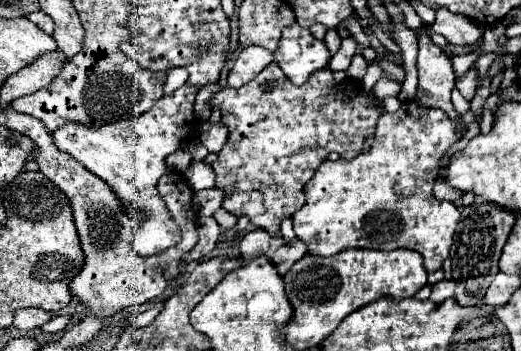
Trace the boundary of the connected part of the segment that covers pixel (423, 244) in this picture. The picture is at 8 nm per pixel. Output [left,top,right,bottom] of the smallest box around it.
[292,101,460,271]

